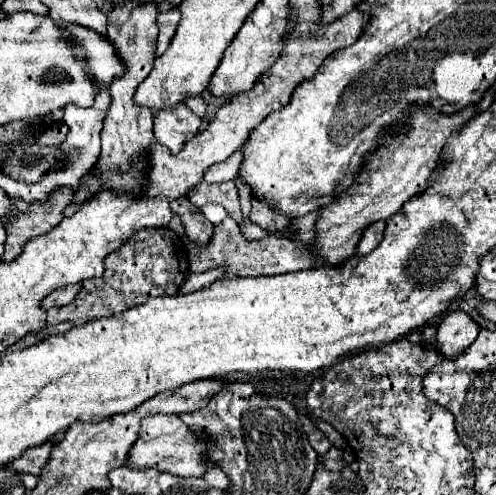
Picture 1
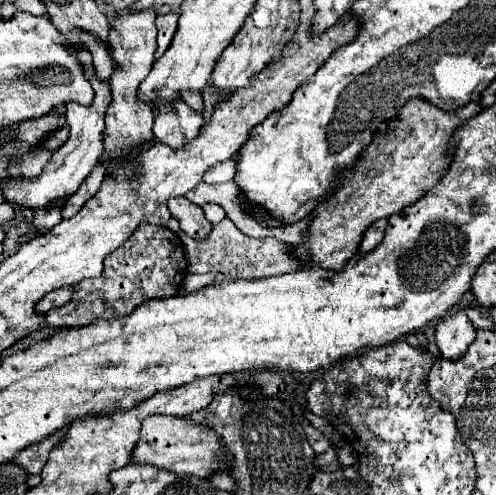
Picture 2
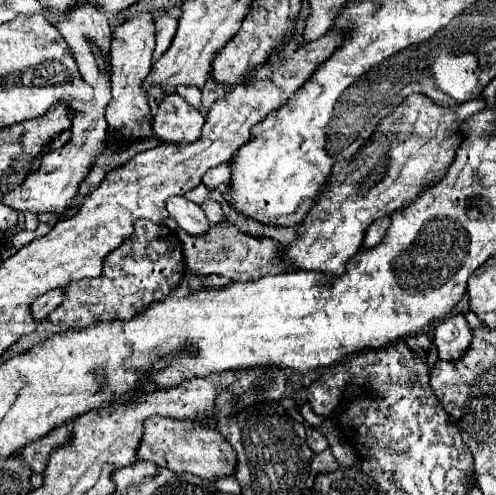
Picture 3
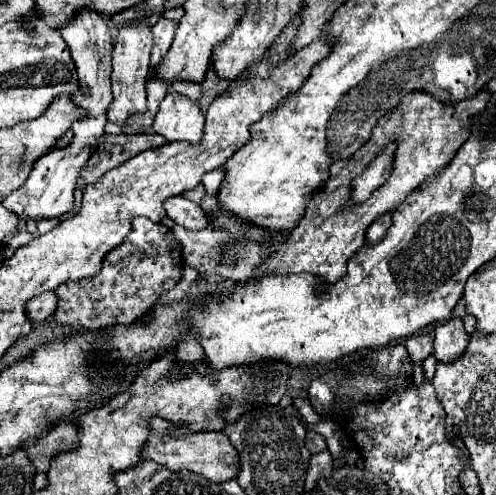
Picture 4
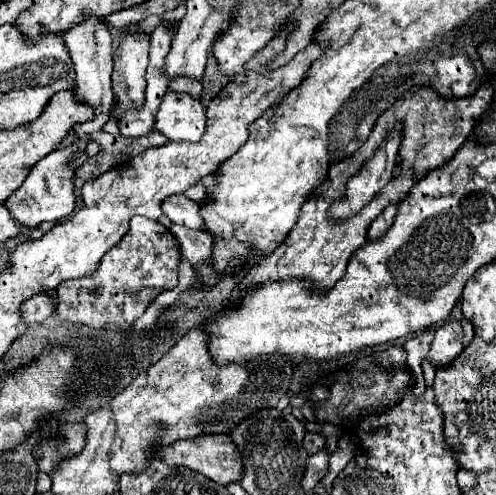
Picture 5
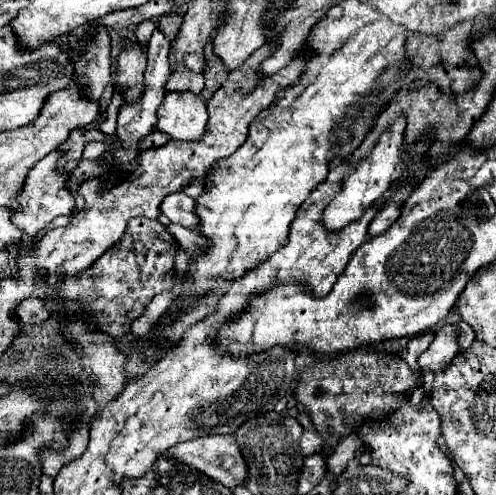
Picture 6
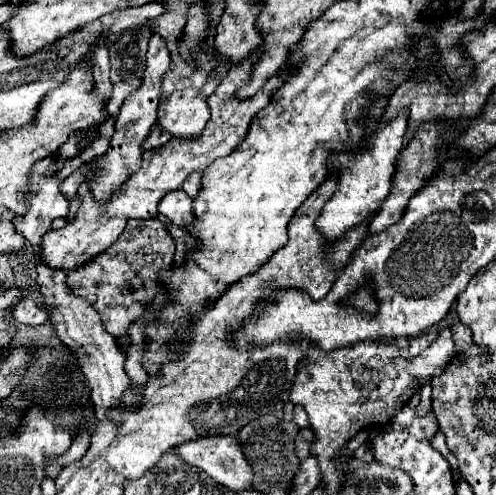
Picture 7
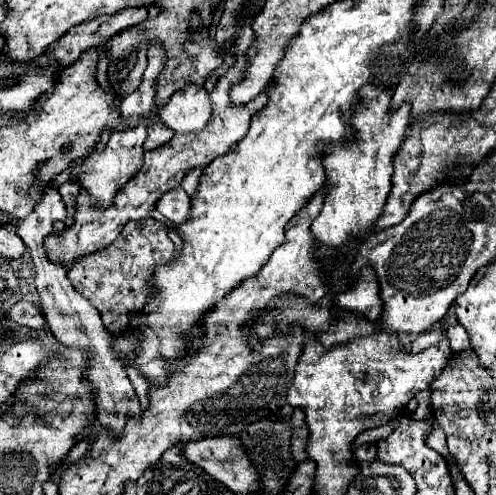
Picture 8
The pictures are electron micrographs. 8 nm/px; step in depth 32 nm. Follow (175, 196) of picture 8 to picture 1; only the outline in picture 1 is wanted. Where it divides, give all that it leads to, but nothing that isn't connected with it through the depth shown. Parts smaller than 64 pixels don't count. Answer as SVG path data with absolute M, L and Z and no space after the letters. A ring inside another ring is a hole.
M178 198L178 200L170 202L170 210L180 216L188 238L196 240L198 244L206 244L208 242L208 236L212 236L212 228L214 226L212 226L212 222L208 222L204 218L200 208L190 204L188 198Z

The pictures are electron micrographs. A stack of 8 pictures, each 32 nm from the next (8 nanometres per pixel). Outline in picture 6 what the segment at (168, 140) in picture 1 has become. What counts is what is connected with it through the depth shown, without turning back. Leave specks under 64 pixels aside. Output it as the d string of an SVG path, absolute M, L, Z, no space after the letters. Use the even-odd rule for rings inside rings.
M190 90L170 92L158 108L158 128L172 140L198 140L208 122L206 102Z

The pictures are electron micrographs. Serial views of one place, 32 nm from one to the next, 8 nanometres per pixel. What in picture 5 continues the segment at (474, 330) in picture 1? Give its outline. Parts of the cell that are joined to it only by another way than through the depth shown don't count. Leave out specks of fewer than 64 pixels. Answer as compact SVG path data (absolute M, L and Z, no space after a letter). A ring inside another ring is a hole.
M448 322L436 328L436 338L422 362L430 362L434 368L448 366L464 350L462 336L464 334L462 334L460 322Z

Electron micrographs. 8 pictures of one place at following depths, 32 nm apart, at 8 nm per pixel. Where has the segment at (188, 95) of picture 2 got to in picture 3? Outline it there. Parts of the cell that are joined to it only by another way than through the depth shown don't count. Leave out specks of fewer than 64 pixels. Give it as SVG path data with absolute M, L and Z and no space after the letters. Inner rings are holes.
M180 86L180 88L176 88L176 92L180 94L180 96L184 96L192 106L200 106L200 88L192 88L192 86Z

